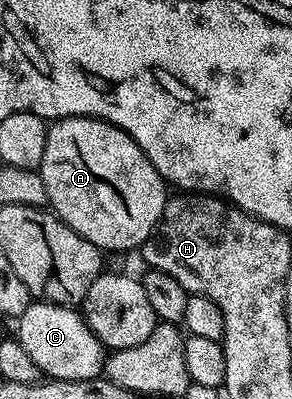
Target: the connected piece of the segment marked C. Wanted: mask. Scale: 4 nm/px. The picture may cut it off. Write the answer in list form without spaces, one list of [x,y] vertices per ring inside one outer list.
[[[35,300],[19,315],[17,325],[17,341],[29,352],[40,375],[60,382],[80,382],[104,373],[105,347],[78,309]]]

